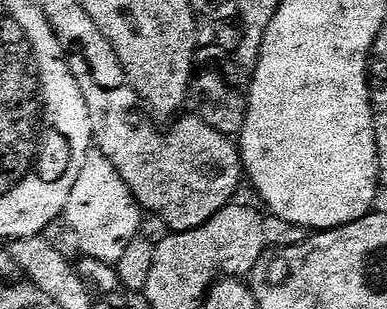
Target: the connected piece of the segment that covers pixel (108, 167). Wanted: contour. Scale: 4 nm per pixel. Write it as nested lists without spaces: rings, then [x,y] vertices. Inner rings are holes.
[[[92,147],[85,157],[84,166],[66,203],[65,215],[81,237],[80,252],[110,265],[119,263],[129,243],[140,236],[142,230],[142,206],[111,160],[97,147]]]

